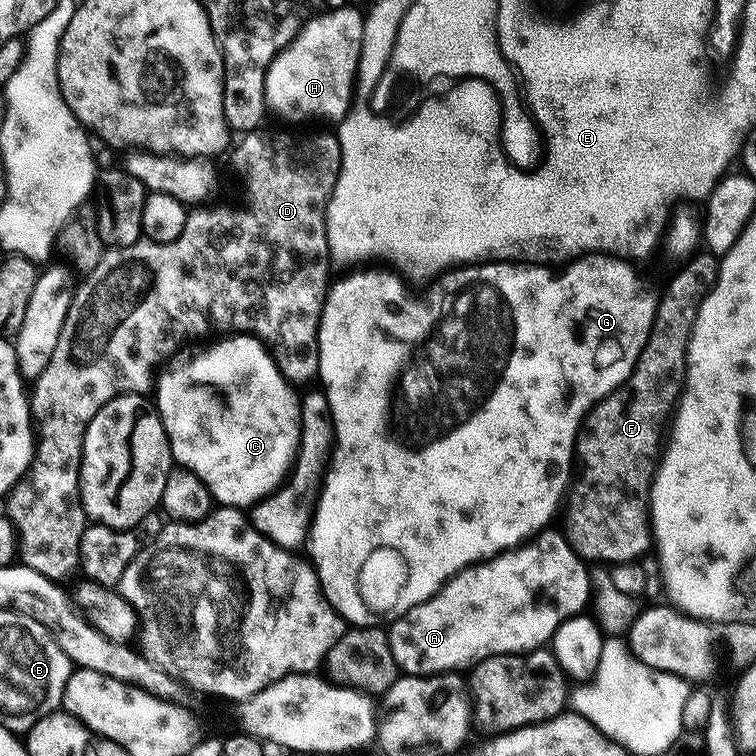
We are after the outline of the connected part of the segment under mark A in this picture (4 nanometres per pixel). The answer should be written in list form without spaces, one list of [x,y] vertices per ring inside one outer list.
[[[545,530],[535,538],[508,549],[507,552],[501,552],[499,556],[492,556],[488,560],[481,560],[478,564],[471,564],[468,568],[461,570],[457,576],[451,576],[429,600],[414,606],[405,616],[395,617],[389,623],[392,625],[387,625],[386,631],[388,640],[391,642],[391,649],[394,650],[394,660],[398,662],[401,673],[406,676],[438,676],[442,672],[460,672],[471,669],[481,660],[491,656],[510,656],[534,652],[543,649],[551,641],[554,630],[558,630],[558,626],[562,622],[566,622],[566,618],[581,615],[589,607],[590,597],[594,591],[589,565],[581,560],[580,555],[572,549],[568,539],[564,537],[563,531],[552,531]]]

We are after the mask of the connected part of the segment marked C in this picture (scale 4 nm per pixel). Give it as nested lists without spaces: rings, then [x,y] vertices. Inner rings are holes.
[[[228,334],[217,340],[220,341],[202,349],[197,356],[192,356],[181,364],[170,365],[161,376],[159,373],[154,380],[154,403],[156,413],[162,418],[162,426],[168,435],[173,461],[181,468],[190,469],[207,486],[217,505],[248,510],[253,504],[271,495],[289,475],[288,467],[293,467],[296,450],[300,447],[300,396],[297,389],[289,384],[287,378],[278,370],[276,359],[268,351],[263,340],[251,334]]]

